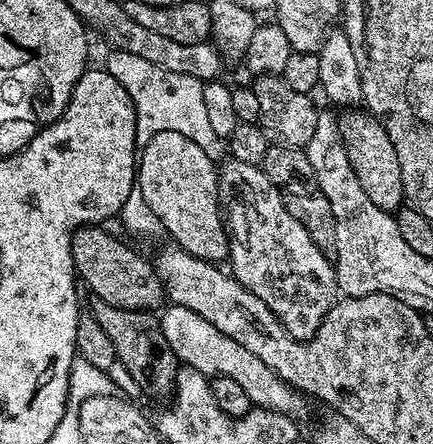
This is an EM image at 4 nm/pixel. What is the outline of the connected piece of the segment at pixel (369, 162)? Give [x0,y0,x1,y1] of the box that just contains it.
[337,109,406,212]

